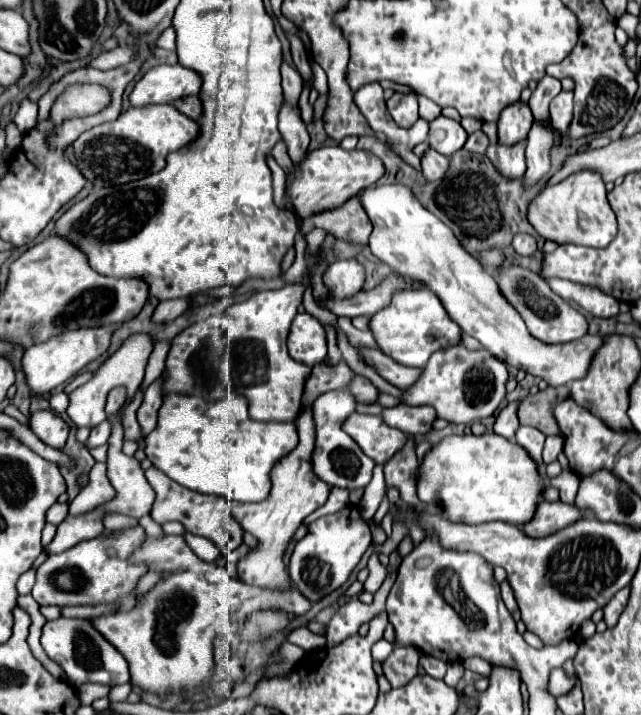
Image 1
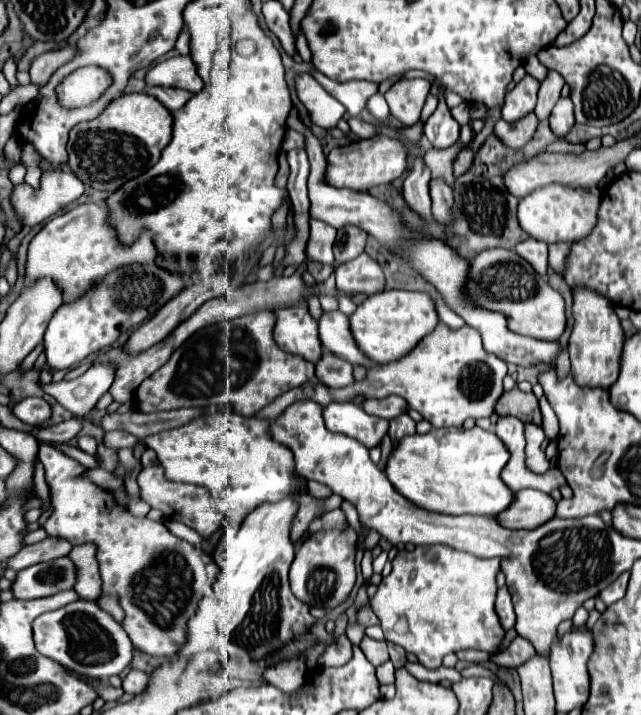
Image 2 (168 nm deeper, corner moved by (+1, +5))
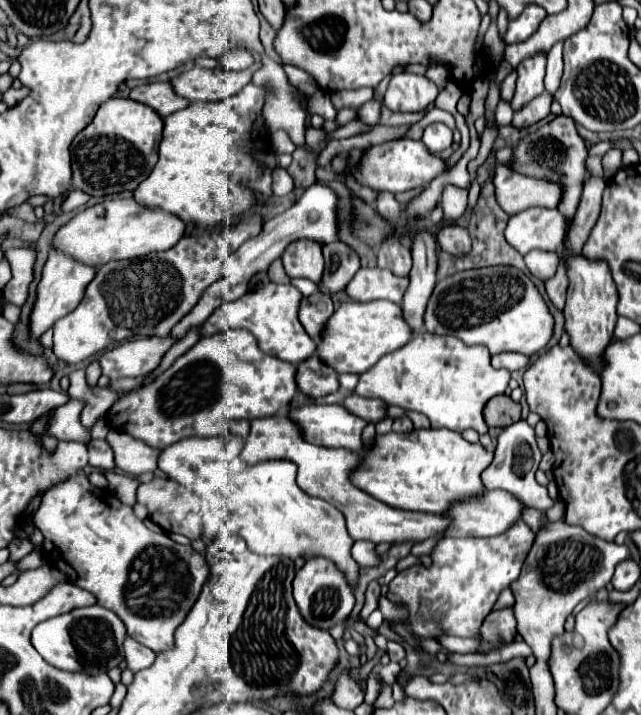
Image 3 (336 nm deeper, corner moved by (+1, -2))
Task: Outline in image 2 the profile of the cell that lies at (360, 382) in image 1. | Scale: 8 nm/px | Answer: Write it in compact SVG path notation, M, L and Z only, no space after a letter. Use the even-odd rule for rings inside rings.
M323 351L321 359L315 361L315 377L327 387L347 387L353 383L353 365L341 357L337 357L331 351Z

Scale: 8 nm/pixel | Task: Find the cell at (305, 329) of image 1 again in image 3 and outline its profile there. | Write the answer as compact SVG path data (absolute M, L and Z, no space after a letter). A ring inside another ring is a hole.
M267 284L259 290L249 290L235 302L225 302L219 306L203 324L201 336L211 336L223 330L235 330L245 328L251 334L255 334L259 348L275 356L279 360L299 364L315 354L315 342L309 338L309 334L303 330L299 322L299 300L303 300L303 294L293 284Z

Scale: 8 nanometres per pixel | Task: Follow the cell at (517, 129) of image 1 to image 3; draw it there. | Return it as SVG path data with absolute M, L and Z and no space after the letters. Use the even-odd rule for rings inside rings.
M537 54L535 58L529 58L527 62L521 62L517 68L517 88L515 96L511 100L513 110L521 110L531 102L531 98L539 96L543 92L543 76L545 76L545 56Z

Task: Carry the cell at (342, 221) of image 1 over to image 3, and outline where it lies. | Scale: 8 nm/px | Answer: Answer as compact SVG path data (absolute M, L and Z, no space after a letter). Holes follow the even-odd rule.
M333 242L323 246L325 256L325 272L323 272L323 286L321 292L341 292L347 282L355 276L361 268L361 260L355 250L351 250L343 242Z

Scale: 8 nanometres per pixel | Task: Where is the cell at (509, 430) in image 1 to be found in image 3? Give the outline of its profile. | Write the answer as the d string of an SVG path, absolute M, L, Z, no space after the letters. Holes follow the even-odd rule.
M521 420L521 422L515 422L507 428L503 428L503 432L497 438L495 460L481 474L481 478L483 478L483 484L487 486L487 490L497 490L497 488L507 490L507 492L515 494L527 506L545 512L547 508L553 506L553 500L549 498L547 488L537 484L537 480L535 480L535 472L537 472L539 462L541 462L541 452L539 452L537 442L535 442L535 432L531 430L531 426L525 420Z

